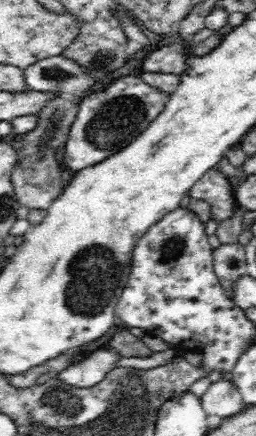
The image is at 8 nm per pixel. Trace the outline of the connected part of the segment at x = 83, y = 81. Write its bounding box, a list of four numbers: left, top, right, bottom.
[24,54,105,98]

